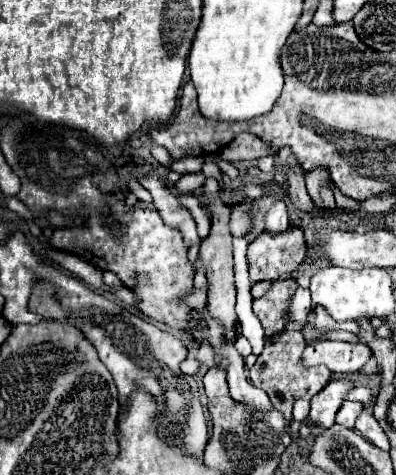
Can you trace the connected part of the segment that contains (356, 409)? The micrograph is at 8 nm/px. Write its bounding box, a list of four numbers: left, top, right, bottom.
[336,401,364,429]

